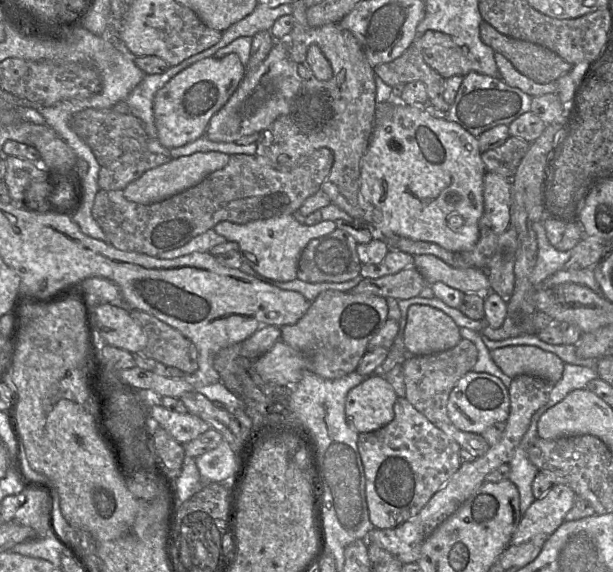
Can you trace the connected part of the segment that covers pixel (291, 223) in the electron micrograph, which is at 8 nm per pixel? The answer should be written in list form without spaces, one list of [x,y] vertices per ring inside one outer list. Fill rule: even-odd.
[[[292,214],[251,221],[246,224],[222,221],[214,227],[216,233],[224,236],[227,241],[238,243],[243,262],[262,276],[280,282],[296,279],[299,259],[306,245],[312,239],[325,236],[335,229],[334,221],[322,220],[316,225],[308,226],[300,224]]]

